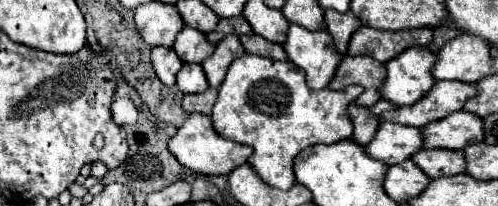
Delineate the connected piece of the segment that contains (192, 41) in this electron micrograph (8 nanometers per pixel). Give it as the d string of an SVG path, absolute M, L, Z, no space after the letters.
M183 27L173 43L173 49L183 63L203 63L203 59L207 59L215 51L205 35L193 27Z

